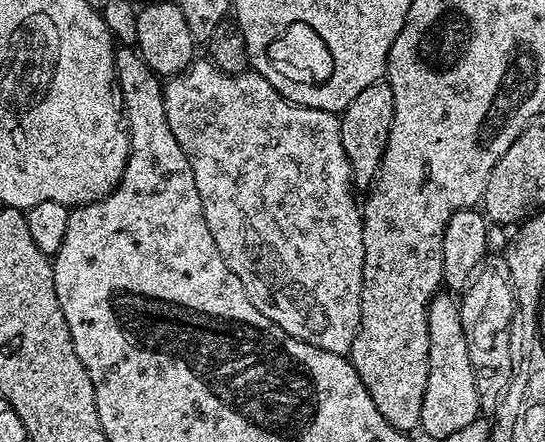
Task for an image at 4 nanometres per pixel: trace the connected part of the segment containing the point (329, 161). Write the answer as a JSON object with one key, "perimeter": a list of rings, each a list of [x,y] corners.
{"perimeter":[[[195,59],[183,73],[174,74],[162,86],[164,109],[168,111],[168,125],[172,127],[172,135],[176,135],[176,143],[180,143],[184,155],[188,155],[192,176],[196,179],[196,191],[200,191],[200,203],[204,207],[204,219],[208,223],[208,231],[212,231],[212,239],[216,239],[216,247],[220,247],[220,255],[224,255],[236,279],[244,283],[244,291],[248,291],[248,299],[252,299],[256,311],[272,319],[276,327],[288,331],[288,335],[312,347],[346,355],[349,354],[360,327],[364,279],[364,231],[360,201],[359,198],[354,198],[354,193],[356,194],[354,173],[350,169],[350,160],[342,142],[342,123],[339,114],[292,103],[287,97],[282,96],[276,85],[273,85],[268,78],[269,76],[253,71],[225,73],[216,68],[214,62],[209,59],[203,61]]]}

